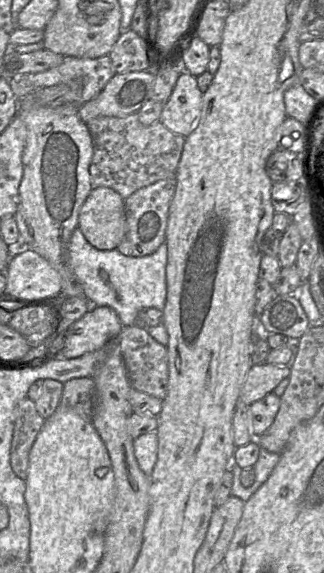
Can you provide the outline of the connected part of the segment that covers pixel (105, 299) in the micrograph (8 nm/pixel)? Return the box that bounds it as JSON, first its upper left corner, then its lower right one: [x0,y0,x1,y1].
[66,227,167,327]

